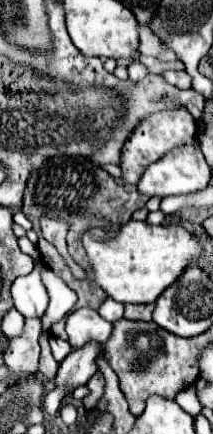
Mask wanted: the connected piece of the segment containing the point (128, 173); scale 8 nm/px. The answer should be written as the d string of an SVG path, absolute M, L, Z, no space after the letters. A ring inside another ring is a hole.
M177 108L177 110L165 110L165 112L149 114L147 120L141 120L139 126L133 128L133 132L129 134L129 138L125 140L125 144L121 148L121 164L119 166L121 166L123 178L117 180L117 182L135 186L149 164L153 164L157 158L165 156L167 152L171 152L177 146L193 144L195 136L197 136L197 122L187 112L187 108Z

